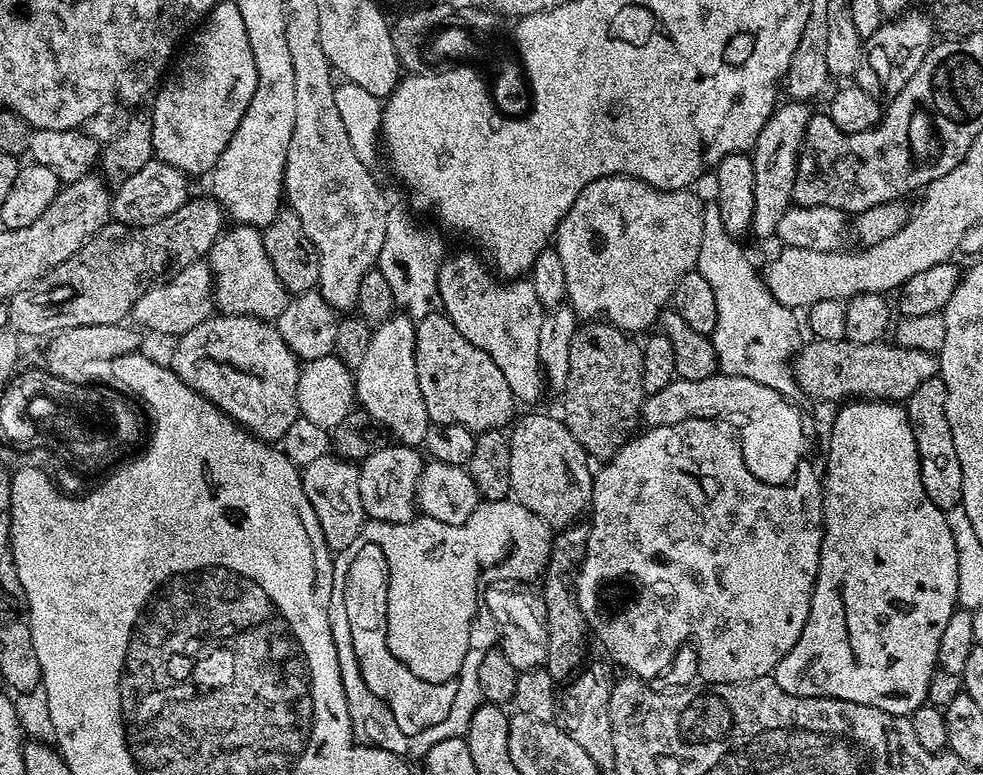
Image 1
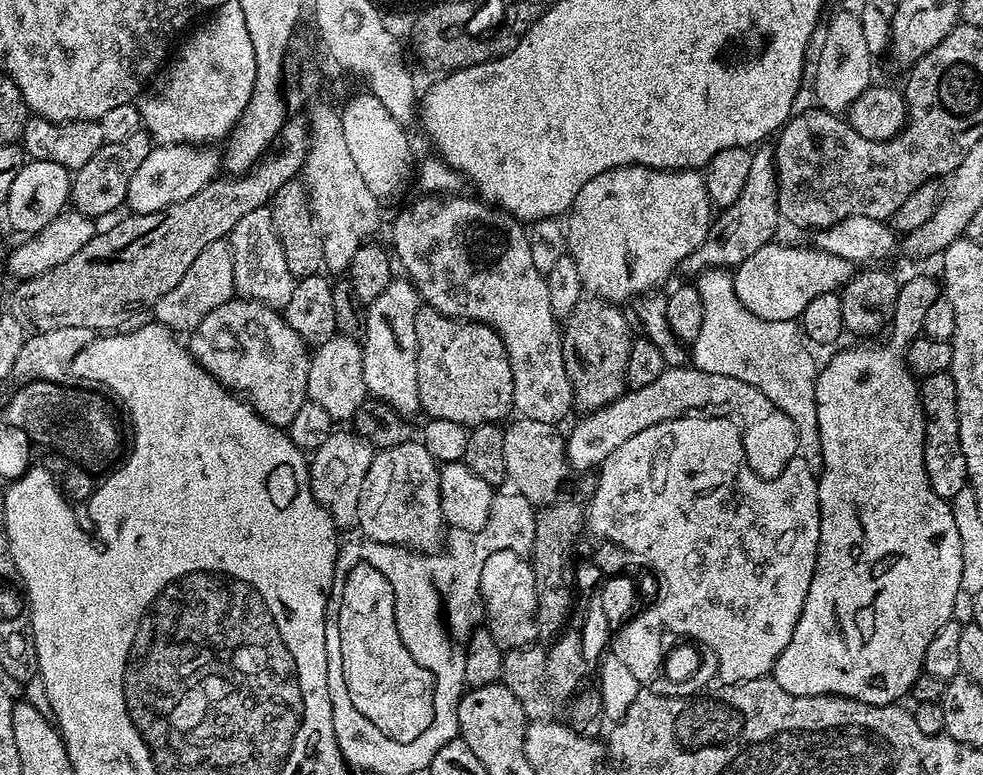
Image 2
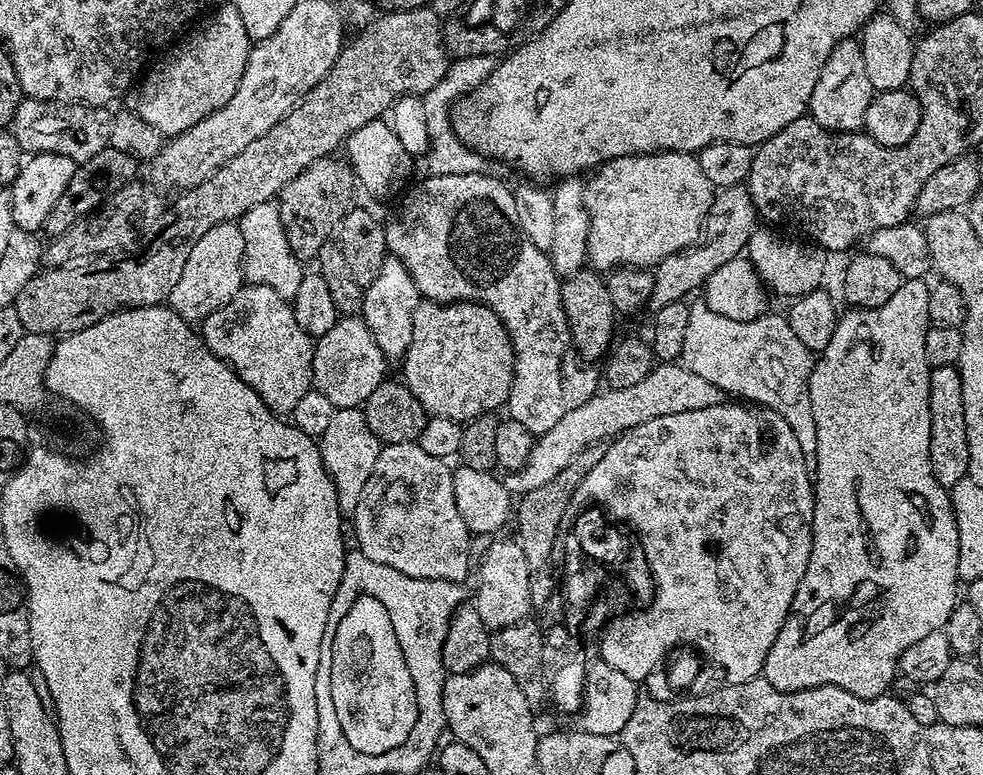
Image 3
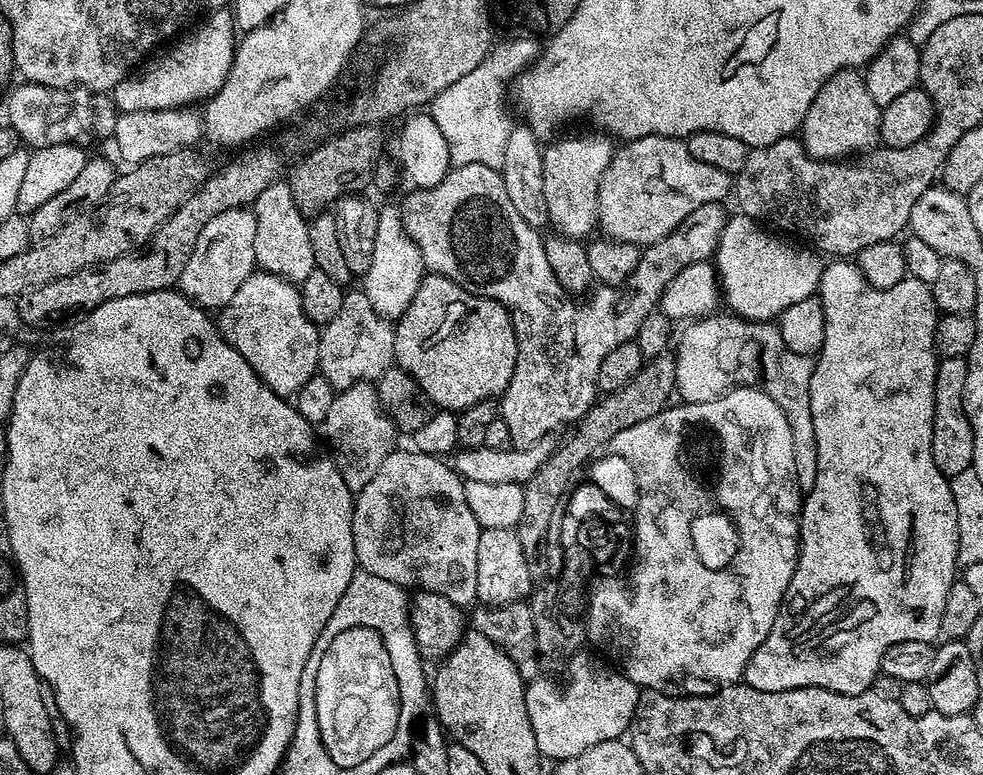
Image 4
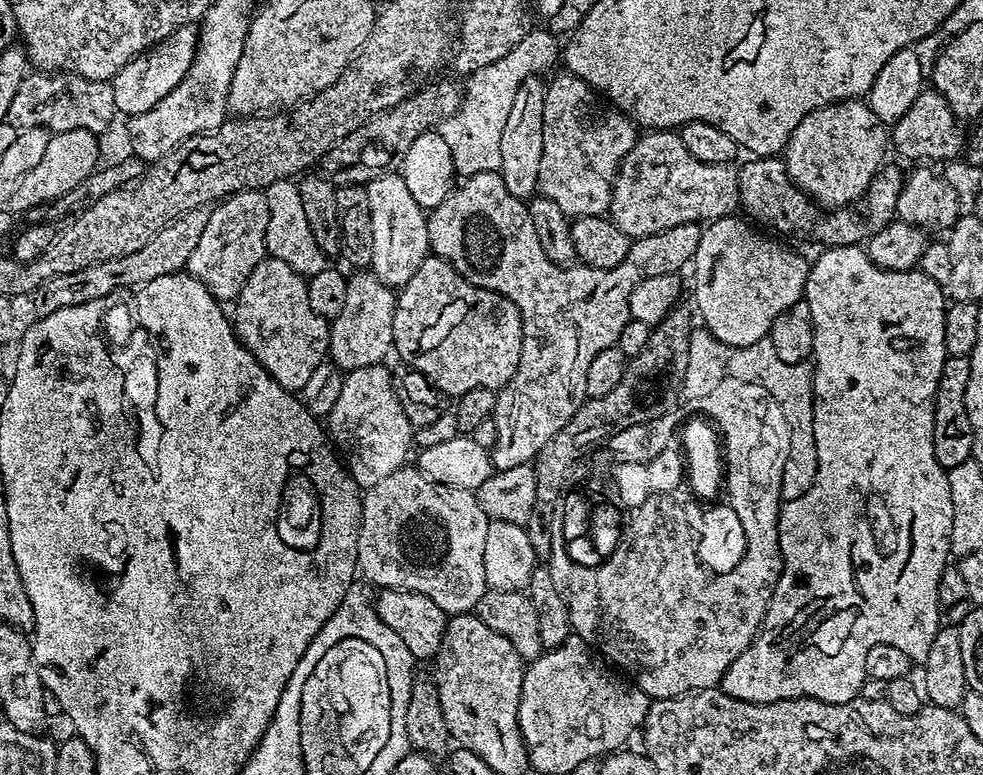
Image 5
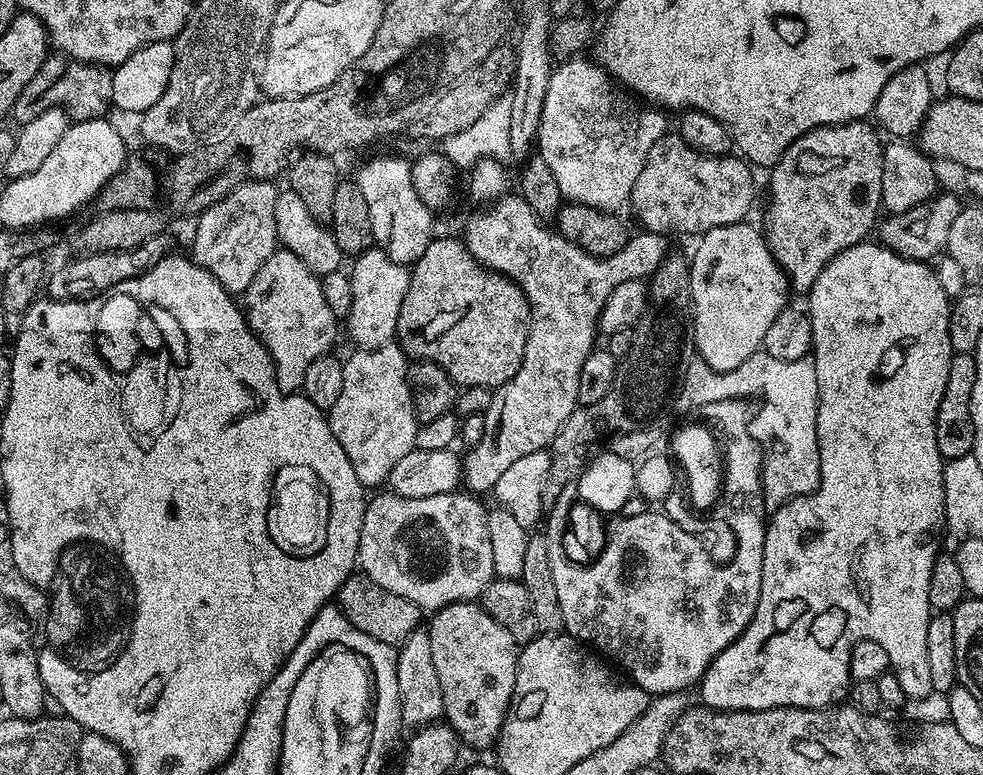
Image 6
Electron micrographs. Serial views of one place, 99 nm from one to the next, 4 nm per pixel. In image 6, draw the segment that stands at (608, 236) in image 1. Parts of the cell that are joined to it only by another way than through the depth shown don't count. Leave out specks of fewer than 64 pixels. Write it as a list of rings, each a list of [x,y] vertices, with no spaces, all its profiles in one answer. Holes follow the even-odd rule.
[[[666,134],[650,146],[646,166],[634,182],[630,208],[636,211],[643,227],[650,232],[667,234],[669,237],[688,236],[691,232],[703,234],[718,226],[739,224],[752,208],[752,199],[756,196],[756,184],[752,181],[753,169],[747,160],[736,154],[726,156],[707,156],[694,150],[679,134]]]

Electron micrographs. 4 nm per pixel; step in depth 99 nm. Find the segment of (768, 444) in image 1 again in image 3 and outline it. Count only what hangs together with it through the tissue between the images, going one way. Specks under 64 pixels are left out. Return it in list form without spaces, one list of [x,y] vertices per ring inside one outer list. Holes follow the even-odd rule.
[[[657,363],[642,382],[625,388],[597,391],[589,400],[582,402],[582,406],[570,410],[570,414],[564,415],[555,426],[550,426],[550,430],[539,433],[528,461],[522,467],[509,471],[503,482],[513,497],[519,498],[530,490],[538,490],[538,486],[546,486],[558,470],[566,470],[566,466],[570,466],[570,462],[574,462],[574,458],[578,458],[578,454],[591,444],[611,441],[621,432],[629,432],[634,426],[642,426],[642,422],[650,422],[666,414],[702,410],[706,406],[723,404],[725,400],[725,393],[714,386],[714,382],[706,382],[706,378],[694,374],[694,370],[684,367],[683,363]]]

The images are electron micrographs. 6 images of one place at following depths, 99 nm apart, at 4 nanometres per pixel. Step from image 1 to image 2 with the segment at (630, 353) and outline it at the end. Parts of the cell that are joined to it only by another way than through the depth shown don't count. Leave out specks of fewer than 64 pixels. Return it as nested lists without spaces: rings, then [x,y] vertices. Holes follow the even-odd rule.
[[[581,295],[574,310],[563,321],[560,349],[562,362],[566,370],[566,378],[570,382],[572,403],[575,411],[580,414],[596,412],[602,406],[614,402],[626,391],[626,362],[630,360],[630,346],[634,339],[632,327],[626,322],[624,309],[619,303],[603,300],[601,296]]]

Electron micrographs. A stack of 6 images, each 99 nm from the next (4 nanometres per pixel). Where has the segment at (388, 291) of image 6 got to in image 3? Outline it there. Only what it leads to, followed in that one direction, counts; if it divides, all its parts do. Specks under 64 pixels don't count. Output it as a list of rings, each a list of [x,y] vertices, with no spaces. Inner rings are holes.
[[[341,315],[337,319],[336,325],[331,330],[326,330],[326,334],[322,334],[315,341],[312,349],[312,383],[315,391],[326,394],[326,398],[330,398],[330,402],[334,402],[336,409],[363,406],[366,398],[370,398],[370,394],[374,394],[375,388],[386,378],[387,372],[384,371],[387,368],[390,368],[389,361],[384,359],[378,342],[374,340],[366,322],[359,315]]]

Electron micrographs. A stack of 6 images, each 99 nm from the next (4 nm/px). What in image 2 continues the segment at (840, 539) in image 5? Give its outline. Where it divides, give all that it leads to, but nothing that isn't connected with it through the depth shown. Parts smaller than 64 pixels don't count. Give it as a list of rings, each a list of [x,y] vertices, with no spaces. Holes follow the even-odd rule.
[[[912,276],[907,281],[906,279],[900,285],[900,293],[898,294],[898,302],[892,311],[892,319],[890,321],[890,331],[887,333],[888,344],[872,344],[876,342],[856,342],[853,348],[844,348],[837,356],[832,356],[828,360],[828,365],[819,369],[816,378],[816,405],[818,406],[818,434],[822,442],[822,458],[824,459],[824,469],[818,474],[818,498],[820,499],[820,541],[818,542],[818,550],[816,551],[816,565],[814,566],[814,578],[810,578],[810,590],[806,594],[806,602],[802,614],[798,618],[798,626],[794,626],[794,634],[792,640],[786,642],[786,650],[782,650],[782,654],[776,659],[776,665],[772,667],[771,675],[778,682],[778,686],[782,686],[782,690],[786,690],[786,694],[794,694],[795,696],[849,696],[852,700],[858,702],[866,702],[867,704],[895,704],[903,701],[903,696],[907,697],[911,693],[915,680],[921,672],[924,671],[924,658],[926,656],[926,646],[930,646],[930,638],[934,638],[934,634],[938,634],[938,630],[942,630],[942,626],[946,626],[948,620],[953,619],[956,608],[956,595],[961,595],[962,589],[962,538],[958,538],[958,526],[954,522],[954,514],[949,501],[938,498],[938,494],[934,494],[934,490],[930,486],[930,478],[926,478],[926,466],[924,465],[924,411],[920,405],[920,386],[917,377],[914,375],[911,368],[908,367],[908,362],[905,356],[905,349],[909,343],[921,335],[926,322],[926,310],[930,310],[930,305],[935,300],[941,299],[942,288],[939,283],[936,284],[928,276]]]

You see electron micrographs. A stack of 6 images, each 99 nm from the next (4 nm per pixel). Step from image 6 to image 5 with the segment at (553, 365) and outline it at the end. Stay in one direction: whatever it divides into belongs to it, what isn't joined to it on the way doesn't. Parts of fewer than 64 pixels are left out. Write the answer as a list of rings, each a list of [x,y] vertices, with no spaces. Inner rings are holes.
[[[483,172],[457,183],[447,198],[427,213],[428,247],[431,255],[441,256],[466,282],[491,292],[502,294],[518,306],[522,318],[522,358],[518,370],[505,388],[496,393],[496,410],[492,419],[496,424],[496,441],[490,455],[497,469],[522,466],[535,461],[537,454],[574,418],[574,414],[589,399],[586,390],[586,370],[594,362],[594,354],[613,347],[620,339],[620,331],[628,325],[628,303],[633,288],[646,278],[671,272],[679,273],[684,263],[695,257],[702,228],[699,223],[670,226],[658,234],[633,239],[630,254],[610,270],[598,270],[579,262],[561,266],[550,262],[542,250],[542,242],[534,230],[534,222],[525,201],[514,198],[502,182],[499,172]]]

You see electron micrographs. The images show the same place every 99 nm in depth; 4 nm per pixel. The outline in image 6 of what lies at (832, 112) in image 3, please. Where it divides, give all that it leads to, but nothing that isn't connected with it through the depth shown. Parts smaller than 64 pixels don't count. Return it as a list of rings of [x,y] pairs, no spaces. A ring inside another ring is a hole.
[[[849,120],[846,124],[831,124],[810,130],[799,136],[770,169],[772,177],[768,180],[768,192],[772,195],[772,201],[768,204],[768,213],[762,223],[764,241],[788,277],[789,285],[795,291],[797,288],[800,294],[807,293],[814,286],[818,274],[826,270],[833,258],[850,246],[867,241],[868,231],[877,227],[876,211],[879,213],[882,208],[884,144],[880,140],[881,133],[869,124],[864,120]]]

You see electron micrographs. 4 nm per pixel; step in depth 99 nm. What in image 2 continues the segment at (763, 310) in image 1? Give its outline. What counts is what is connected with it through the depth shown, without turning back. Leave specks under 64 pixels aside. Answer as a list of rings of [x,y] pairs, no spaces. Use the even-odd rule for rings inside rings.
[[[708,268],[695,277],[694,283],[702,298],[702,330],[699,331],[698,338],[691,341],[691,363],[706,374],[726,374],[726,378],[738,378],[738,382],[750,382],[750,386],[762,390],[762,394],[766,394],[766,398],[770,398],[770,402],[774,402],[774,406],[778,406],[778,410],[782,410],[782,414],[786,414],[786,418],[794,422],[798,455],[806,462],[806,466],[810,466],[812,472],[819,474],[824,469],[824,459],[818,434],[816,405],[818,363],[812,357],[813,349],[797,321],[770,322],[750,314],[750,310],[742,306],[732,278],[733,273],[727,268]]]

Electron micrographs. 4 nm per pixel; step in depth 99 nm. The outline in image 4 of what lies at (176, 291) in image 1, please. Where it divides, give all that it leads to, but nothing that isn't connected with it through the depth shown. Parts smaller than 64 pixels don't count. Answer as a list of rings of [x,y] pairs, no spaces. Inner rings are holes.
[[[251,207],[222,210],[218,218],[210,218],[202,234],[198,234],[198,242],[194,246],[194,254],[190,254],[190,262],[186,262],[186,270],[182,270],[179,291],[205,310],[225,308],[230,298],[234,298],[238,286],[242,286],[257,267],[254,258],[255,229],[256,216]]]

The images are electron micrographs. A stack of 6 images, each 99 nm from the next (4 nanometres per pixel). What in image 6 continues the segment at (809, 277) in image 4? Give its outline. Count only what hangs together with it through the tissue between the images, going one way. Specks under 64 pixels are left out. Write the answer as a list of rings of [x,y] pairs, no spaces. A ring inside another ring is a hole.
[[[749,222],[718,226],[703,233],[699,237],[700,245],[696,253],[690,256],[690,286],[692,287],[692,339],[697,348],[699,359],[715,372],[732,372],[746,358],[761,351],[766,330],[770,330],[770,322],[778,318],[778,314],[789,303],[790,285],[788,277],[778,266],[764,241],[764,233]]]

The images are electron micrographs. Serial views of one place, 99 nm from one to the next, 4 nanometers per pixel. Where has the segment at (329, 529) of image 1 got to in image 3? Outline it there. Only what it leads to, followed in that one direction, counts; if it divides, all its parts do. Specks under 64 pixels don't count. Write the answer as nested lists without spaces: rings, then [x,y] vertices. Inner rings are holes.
[[[337,408],[334,418],[327,428],[326,434],[318,437],[322,462],[334,482],[334,490],[338,494],[338,506],[341,513],[351,514],[358,506],[358,498],[362,498],[362,489],[370,474],[374,474],[374,462],[378,462],[381,450],[379,438],[366,426],[366,418],[360,408]]]

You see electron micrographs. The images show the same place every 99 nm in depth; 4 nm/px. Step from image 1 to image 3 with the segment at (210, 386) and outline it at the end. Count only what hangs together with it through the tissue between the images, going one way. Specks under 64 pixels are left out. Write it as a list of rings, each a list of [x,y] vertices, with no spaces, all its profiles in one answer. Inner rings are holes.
[[[245,283],[244,287],[238,290],[238,294],[230,298],[230,302],[226,302],[226,306],[214,310],[214,314],[202,321],[202,335],[204,345],[215,356],[225,360],[238,374],[238,378],[242,378],[242,382],[246,382],[258,394],[258,398],[266,402],[271,412],[291,414],[294,406],[298,406],[298,401],[306,393],[313,391],[313,337],[308,336],[306,330],[302,330],[302,326],[298,326],[291,303],[284,300],[282,294],[278,294],[278,290],[261,284]]]

